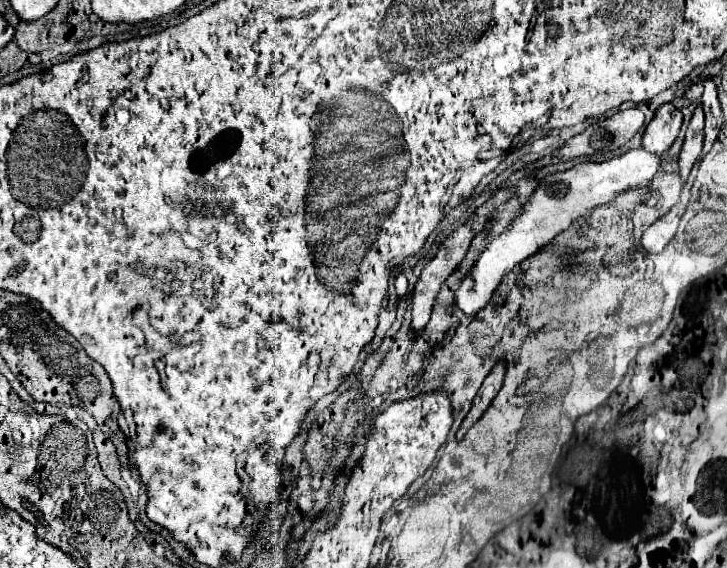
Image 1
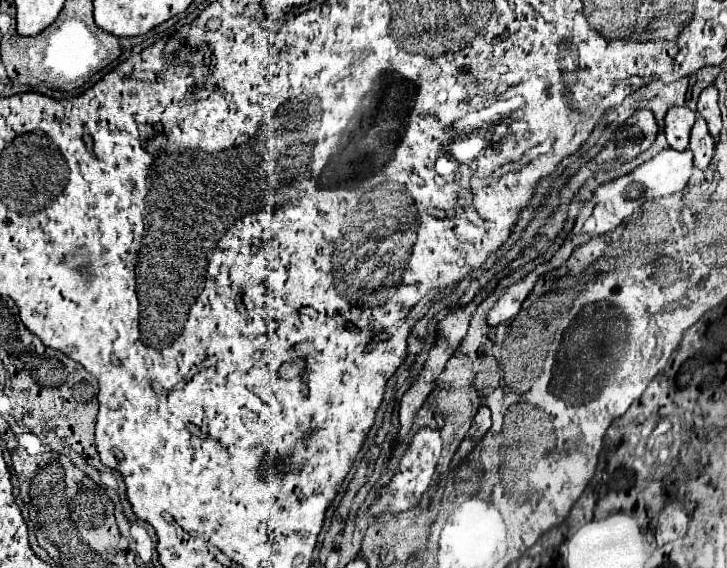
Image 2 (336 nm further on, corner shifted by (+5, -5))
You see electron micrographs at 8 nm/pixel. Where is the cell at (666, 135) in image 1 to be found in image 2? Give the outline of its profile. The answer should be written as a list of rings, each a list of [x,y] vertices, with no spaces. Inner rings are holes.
[[[673,107],[665,115],[665,139],[671,149],[687,149],[689,145],[689,131],[695,123],[695,113],[687,107]]]

